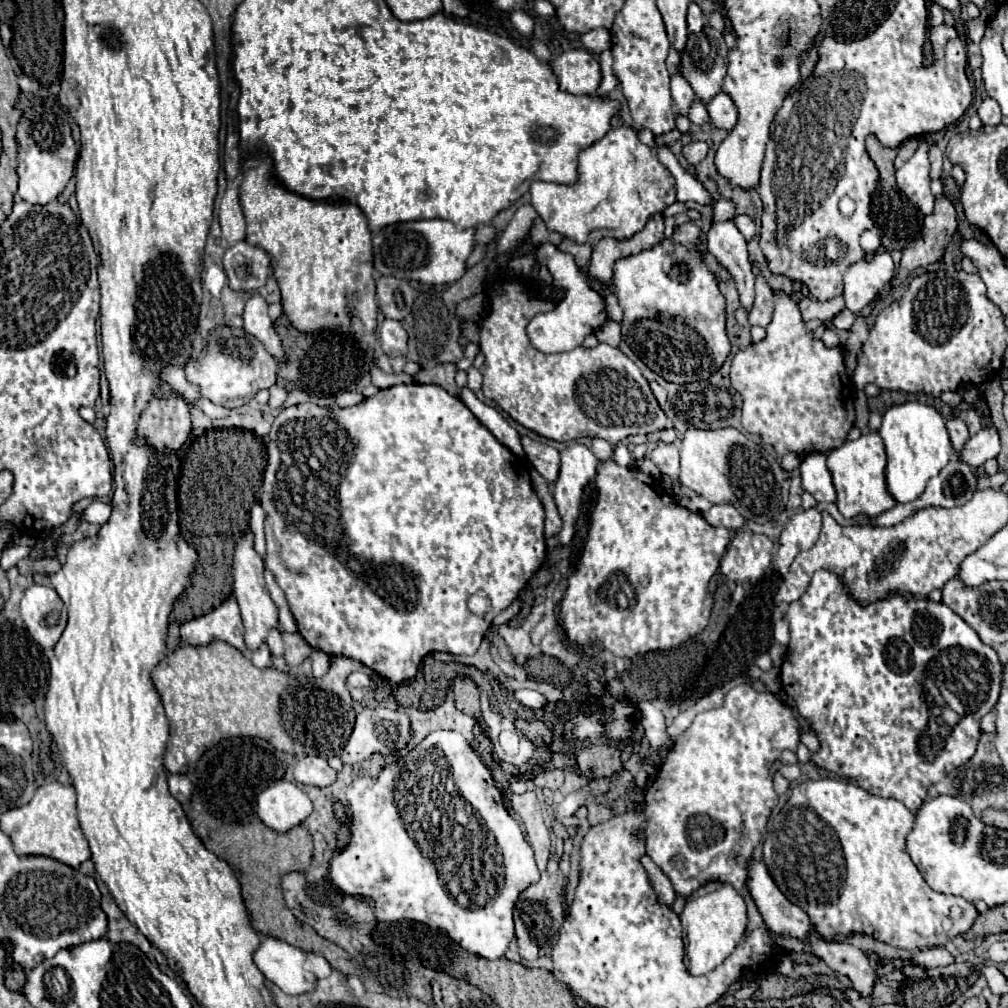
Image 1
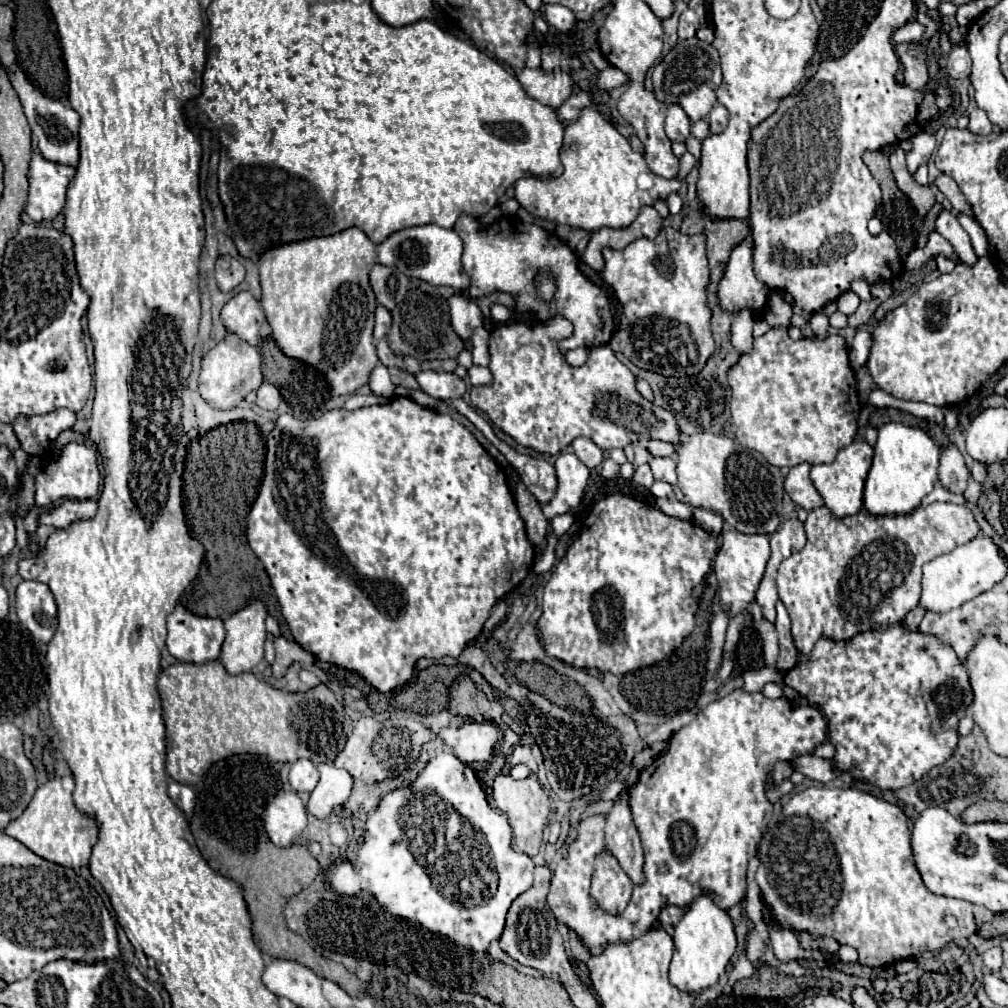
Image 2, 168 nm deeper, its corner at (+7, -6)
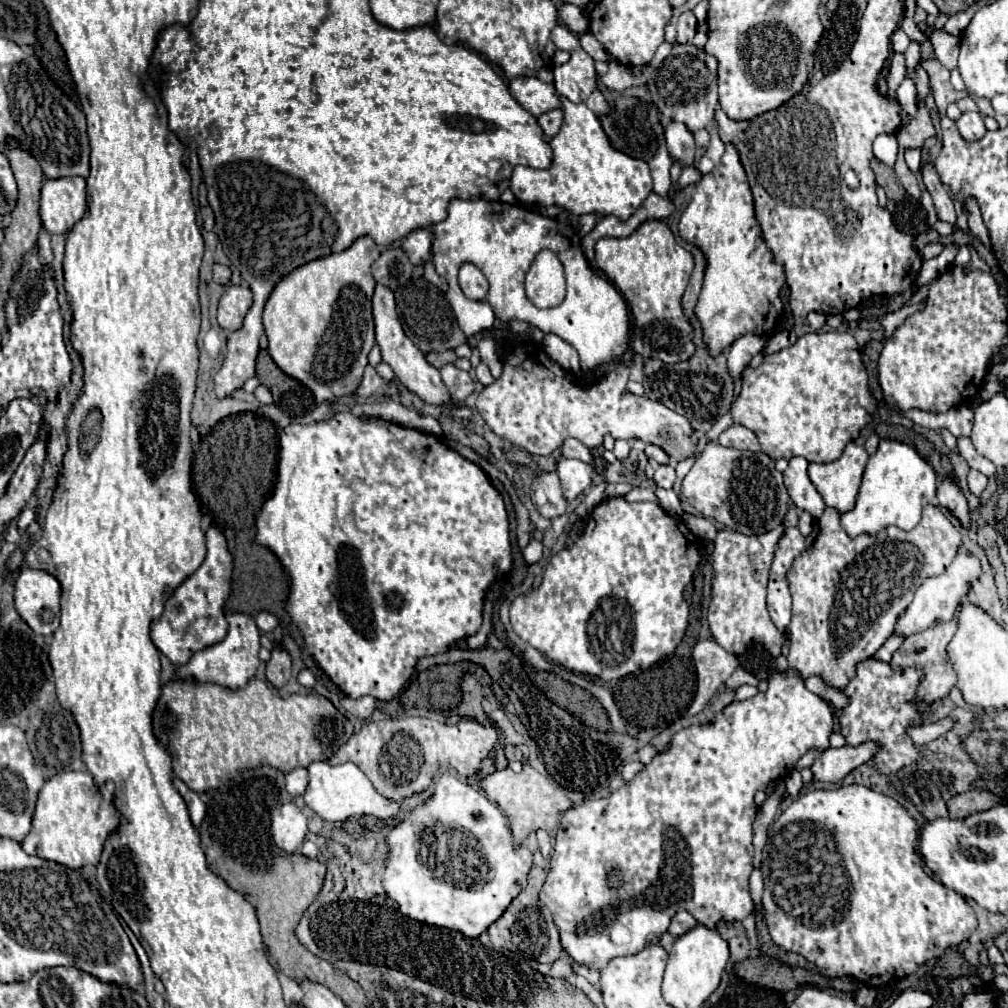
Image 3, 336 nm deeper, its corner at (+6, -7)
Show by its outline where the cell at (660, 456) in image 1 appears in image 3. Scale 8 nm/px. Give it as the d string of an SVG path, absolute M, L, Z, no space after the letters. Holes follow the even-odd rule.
M659 465L653 475L653 481L657 483L657 487L663 487L663 489L671 489L675 479L677 479L675 469L671 465Z

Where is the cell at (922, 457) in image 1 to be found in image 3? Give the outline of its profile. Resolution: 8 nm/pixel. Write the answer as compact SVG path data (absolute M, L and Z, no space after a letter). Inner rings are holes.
M881 439L877 453L869 457L865 467L857 503L853 511L841 515L841 525L849 537L857 537L861 533L875 535L887 525L897 525L899 529L909 531L919 523L923 507L933 501L935 485L937 475L933 467L913 447L899 441Z

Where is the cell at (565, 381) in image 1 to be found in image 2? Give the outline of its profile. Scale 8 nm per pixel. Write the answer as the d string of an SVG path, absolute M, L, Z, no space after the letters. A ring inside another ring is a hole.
M552 314L546 322L538 324L526 324L526 322L514 322L498 326L490 334L488 350L490 350L490 372L492 372L492 384L476 386L470 390L472 404L484 410L494 426L510 434L518 444L530 446L542 454L558 454L564 446L572 444L574 438L592 438L594 444L598 444L602 450L610 448L624 448L626 444L634 444L638 440L666 440L672 444L678 444L678 426L674 420L674 414L654 406L642 394L636 390L636 378L634 374L614 356L608 344L596 346L590 350L590 356L584 366L570 366L564 358L564 354L558 352L558 342L564 338L570 338L574 332L572 324L560 316Z

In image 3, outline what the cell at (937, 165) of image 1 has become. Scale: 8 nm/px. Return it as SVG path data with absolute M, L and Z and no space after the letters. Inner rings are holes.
M969 199L967 201L967 209L969 209L969 229L971 233L985 245L985 247L991 247L989 243L989 231L981 219L981 213L979 213L979 205L975 199Z

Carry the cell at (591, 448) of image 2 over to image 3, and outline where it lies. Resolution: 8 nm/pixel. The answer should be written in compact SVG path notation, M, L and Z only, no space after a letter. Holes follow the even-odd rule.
M567 439L567 441L563 443L561 455L557 457L557 461L563 459L563 457L573 457L573 459L579 459L579 461L585 461L585 463L591 463L591 461L593 461L591 451L589 451L581 441L577 441L577 439Z

